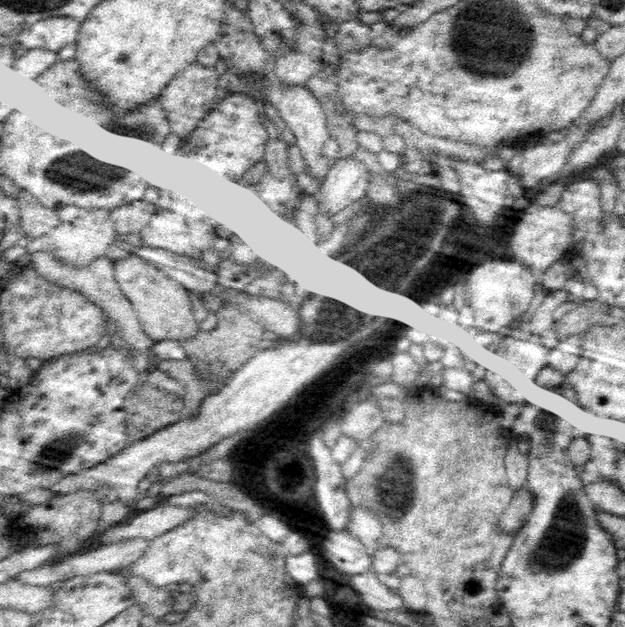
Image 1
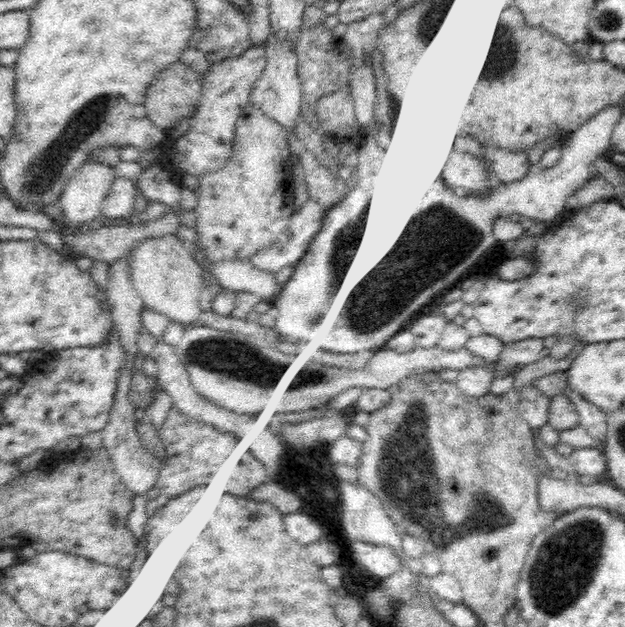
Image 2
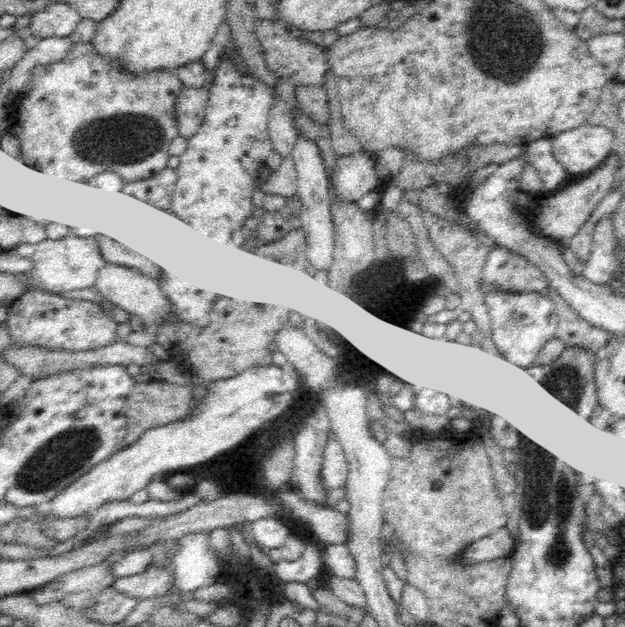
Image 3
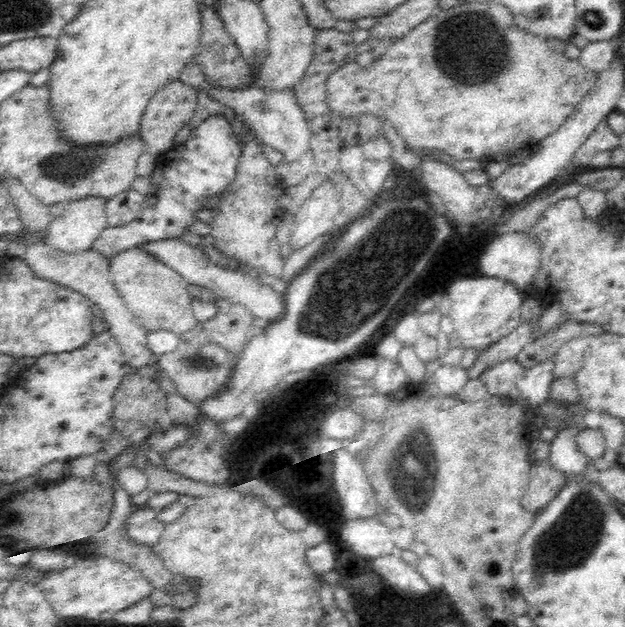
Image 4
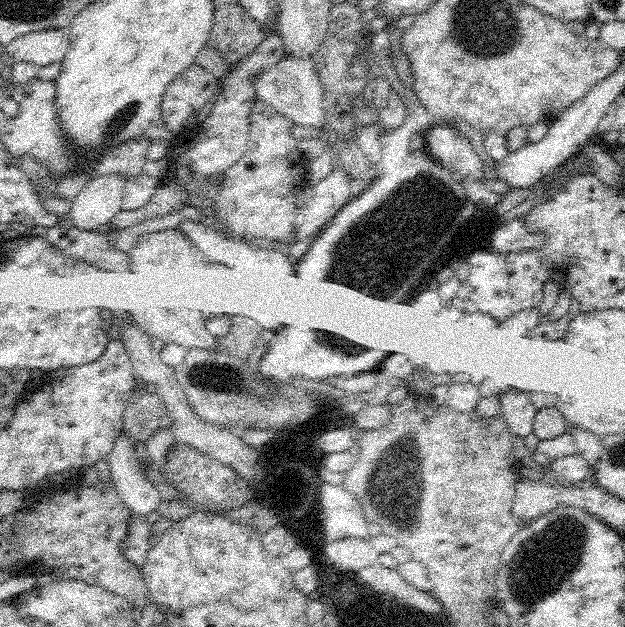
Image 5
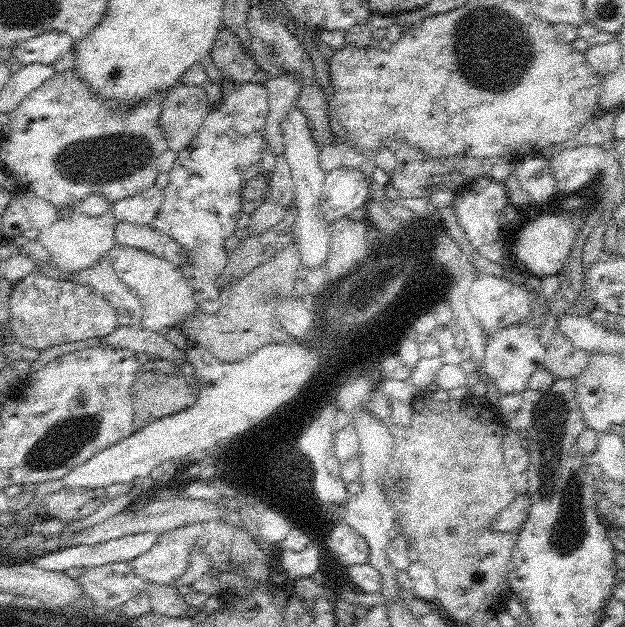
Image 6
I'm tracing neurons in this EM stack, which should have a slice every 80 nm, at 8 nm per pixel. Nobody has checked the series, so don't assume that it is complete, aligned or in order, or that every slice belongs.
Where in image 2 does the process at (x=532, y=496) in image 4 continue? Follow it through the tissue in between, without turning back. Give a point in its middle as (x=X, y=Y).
(x=557, y=496)

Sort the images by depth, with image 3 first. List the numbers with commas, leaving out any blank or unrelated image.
3, 6, 1, 4, 5, 2

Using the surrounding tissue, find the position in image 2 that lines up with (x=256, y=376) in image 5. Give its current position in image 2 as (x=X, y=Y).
(x=257, y=353)

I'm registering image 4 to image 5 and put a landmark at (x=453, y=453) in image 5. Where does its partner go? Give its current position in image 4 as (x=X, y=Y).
(x=470, y=433)

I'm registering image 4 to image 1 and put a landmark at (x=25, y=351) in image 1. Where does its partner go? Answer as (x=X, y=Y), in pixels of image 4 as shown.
(x=15, y=348)

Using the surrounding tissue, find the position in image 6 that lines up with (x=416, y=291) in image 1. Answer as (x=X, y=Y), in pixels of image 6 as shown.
(x=410, y=303)

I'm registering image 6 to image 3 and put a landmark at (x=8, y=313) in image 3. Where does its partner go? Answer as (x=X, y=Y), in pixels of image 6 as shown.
(x=14, y=300)

